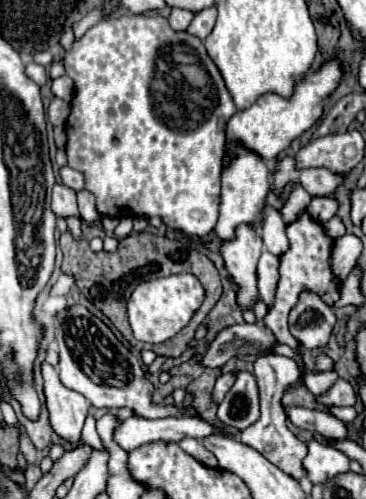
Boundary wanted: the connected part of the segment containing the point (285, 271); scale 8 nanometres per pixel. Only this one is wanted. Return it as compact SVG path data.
M304 212L294 224L290 224L286 228L288 232L288 240L290 240L290 248L286 254L280 256L280 282L278 282L278 290L276 290L276 302L274 306L268 310L264 322L266 326L276 334L280 344L288 344L290 348L294 348L298 352L298 342L294 340L294 336L288 332L288 312L292 310L292 306L298 302L298 294L302 290L310 290L316 292L328 306L332 306L338 300L338 292L340 292L340 284L334 282L334 272L332 272L332 264L330 264L330 250L332 250L332 240L326 236L322 224L314 222L308 212Z

